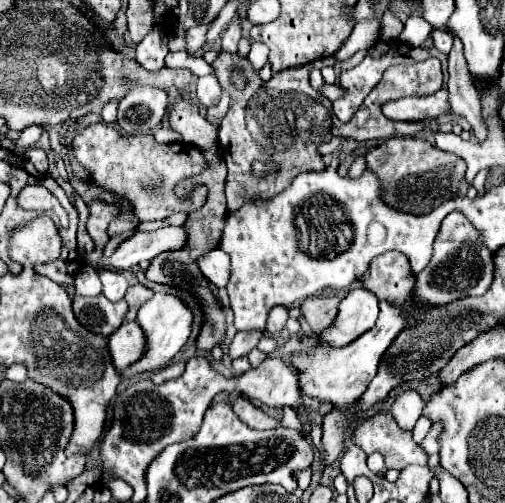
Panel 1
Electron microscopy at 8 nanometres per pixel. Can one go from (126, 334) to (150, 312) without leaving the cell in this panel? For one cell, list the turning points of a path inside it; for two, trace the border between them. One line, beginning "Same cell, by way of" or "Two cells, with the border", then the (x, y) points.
Two cells, with the border (119, 371), (129, 368), (144, 357), (147, 338), (146, 333), (137, 321)

